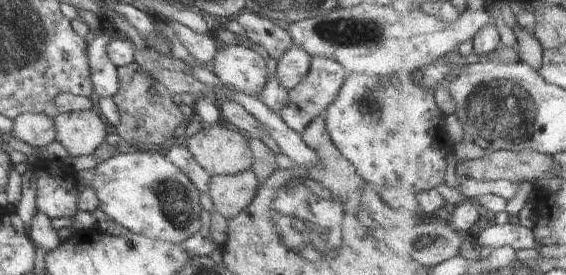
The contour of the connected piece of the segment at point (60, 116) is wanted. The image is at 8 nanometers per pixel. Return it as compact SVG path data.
M97 109L72 113L58 113L52 118L56 130L56 142L68 152L68 156L92 155L112 131Z

